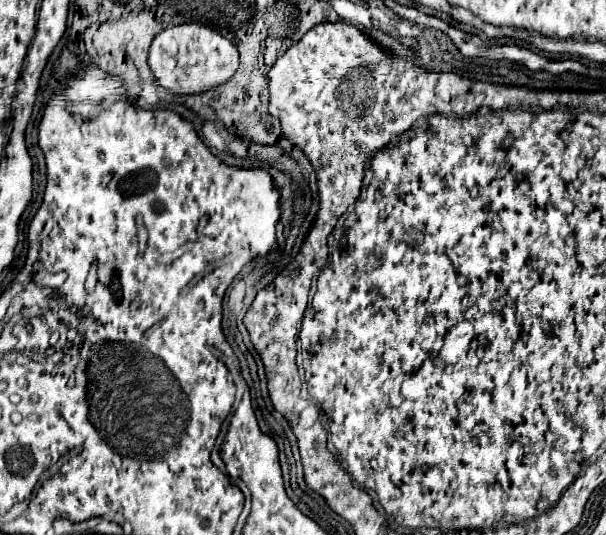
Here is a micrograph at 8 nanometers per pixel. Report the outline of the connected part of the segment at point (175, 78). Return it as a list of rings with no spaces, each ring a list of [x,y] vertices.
[[[194,22],[164,28],[150,46],[150,70],[156,82],[174,94],[200,94],[224,84],[236,72],[236,60],[238,50],[228,38]]]

